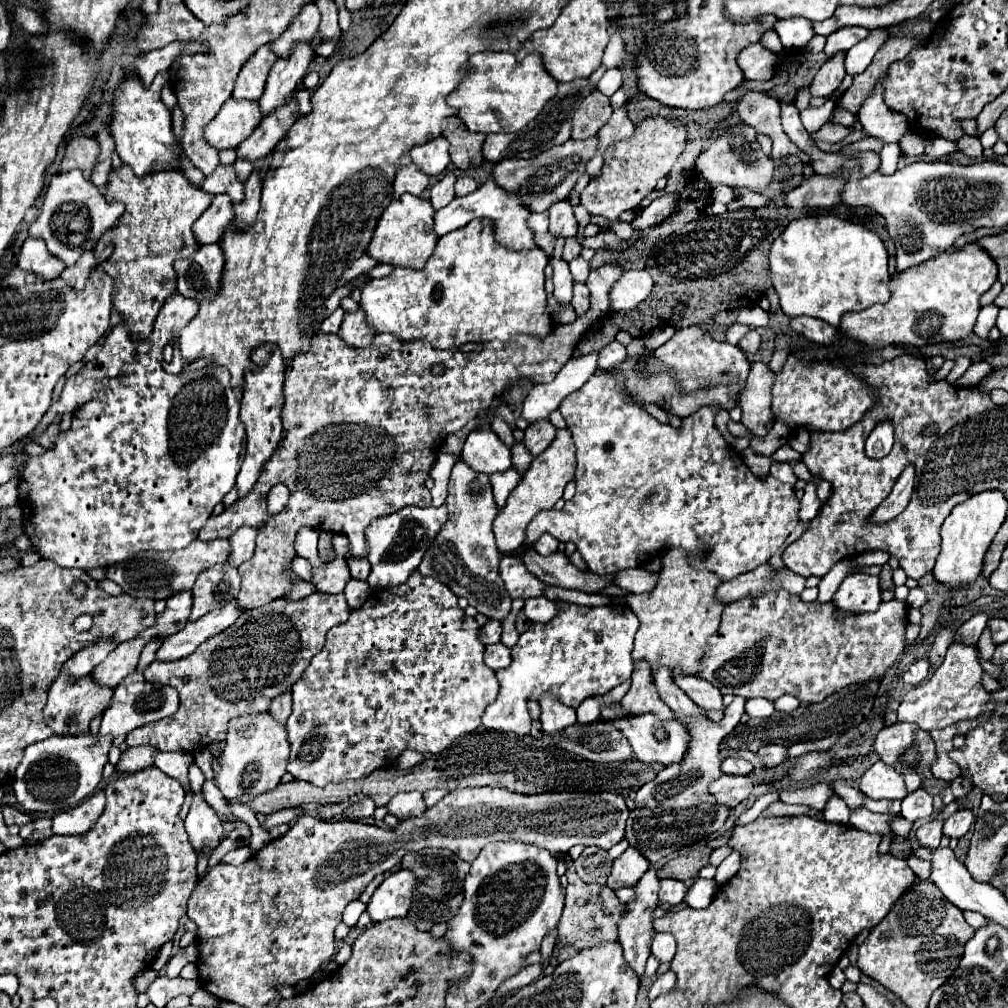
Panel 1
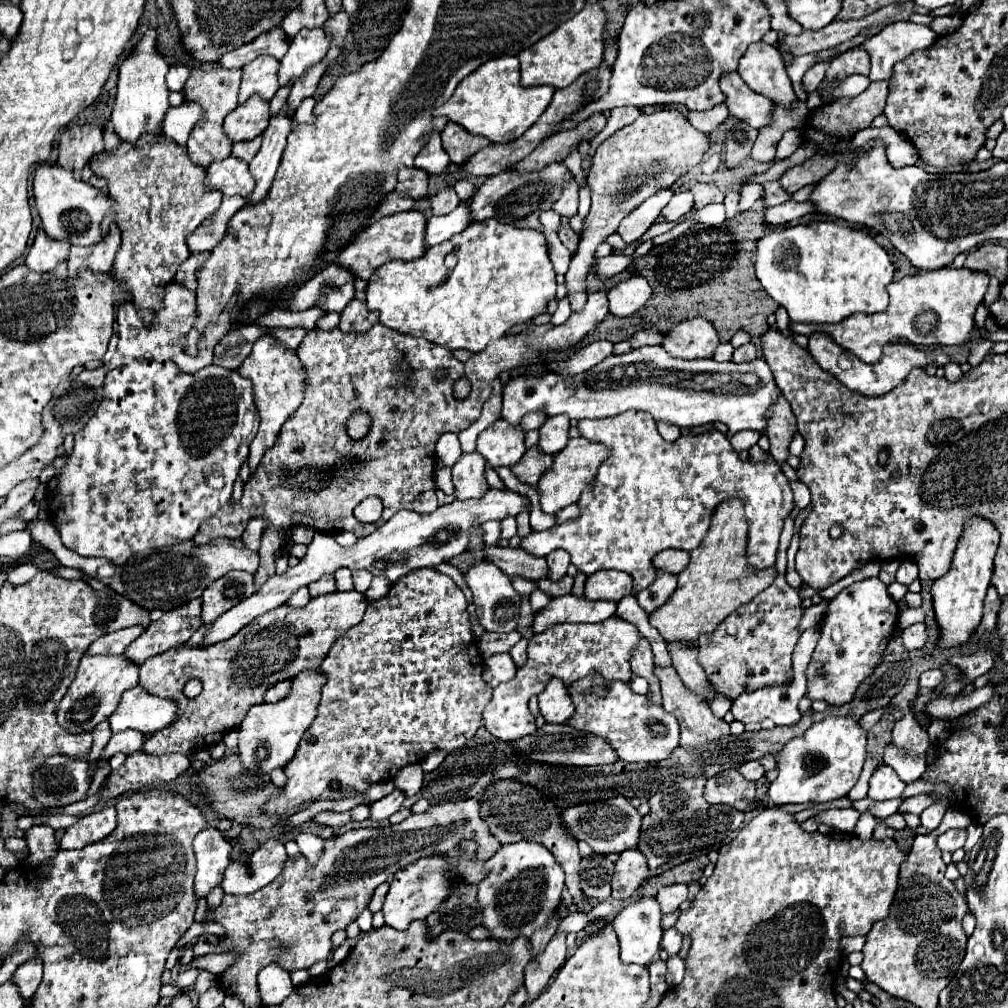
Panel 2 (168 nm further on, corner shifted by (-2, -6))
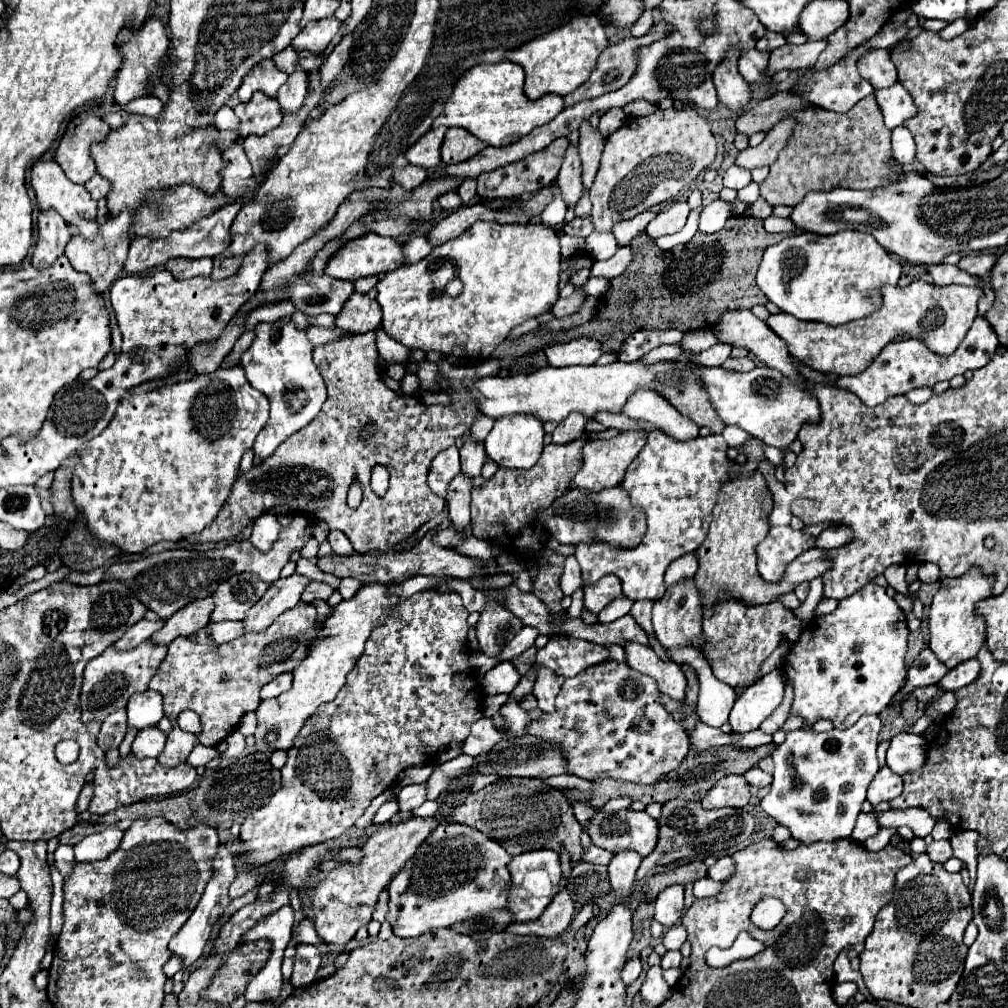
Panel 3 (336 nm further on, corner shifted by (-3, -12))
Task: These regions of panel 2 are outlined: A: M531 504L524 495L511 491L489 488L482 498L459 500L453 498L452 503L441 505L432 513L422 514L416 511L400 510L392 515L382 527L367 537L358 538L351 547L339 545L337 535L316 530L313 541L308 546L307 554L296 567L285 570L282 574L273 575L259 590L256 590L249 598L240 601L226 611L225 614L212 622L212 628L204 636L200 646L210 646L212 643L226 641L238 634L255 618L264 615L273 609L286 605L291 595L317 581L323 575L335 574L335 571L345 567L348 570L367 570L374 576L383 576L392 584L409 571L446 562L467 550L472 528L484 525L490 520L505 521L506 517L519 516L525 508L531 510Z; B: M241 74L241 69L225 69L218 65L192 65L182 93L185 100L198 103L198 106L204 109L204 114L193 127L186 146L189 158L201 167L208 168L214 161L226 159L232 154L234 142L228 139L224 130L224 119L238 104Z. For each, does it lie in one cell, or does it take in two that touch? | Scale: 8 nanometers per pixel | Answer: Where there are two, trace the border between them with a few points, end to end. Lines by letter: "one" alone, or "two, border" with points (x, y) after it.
A: one
B: one

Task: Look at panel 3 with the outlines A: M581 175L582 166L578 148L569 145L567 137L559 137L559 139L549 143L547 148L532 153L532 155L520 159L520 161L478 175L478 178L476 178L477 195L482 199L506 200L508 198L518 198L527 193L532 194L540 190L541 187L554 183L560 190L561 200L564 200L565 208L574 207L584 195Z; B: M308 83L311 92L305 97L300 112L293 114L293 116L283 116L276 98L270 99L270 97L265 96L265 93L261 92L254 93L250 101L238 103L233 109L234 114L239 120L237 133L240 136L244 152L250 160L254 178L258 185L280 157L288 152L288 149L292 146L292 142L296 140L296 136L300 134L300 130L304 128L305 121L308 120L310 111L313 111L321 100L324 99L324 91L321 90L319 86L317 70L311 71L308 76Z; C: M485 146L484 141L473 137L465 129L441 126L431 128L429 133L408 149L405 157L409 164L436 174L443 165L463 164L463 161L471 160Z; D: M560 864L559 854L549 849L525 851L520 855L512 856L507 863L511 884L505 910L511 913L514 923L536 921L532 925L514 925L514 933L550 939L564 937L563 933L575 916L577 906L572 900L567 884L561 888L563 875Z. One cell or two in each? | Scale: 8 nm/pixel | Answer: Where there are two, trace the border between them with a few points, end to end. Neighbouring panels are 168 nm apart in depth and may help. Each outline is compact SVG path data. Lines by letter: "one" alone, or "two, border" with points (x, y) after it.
A: two, border (569, 145), (560, 168), (556, 173), (554, 182)
B: two, border (283, 116), (279, 124), (264, 134), (252, 134), (241, 139)
C: two, border (447, 128), (440, 147), (440, 158), (444, 164)
D: two, border (561, 888), (547, 905), (535, 920)

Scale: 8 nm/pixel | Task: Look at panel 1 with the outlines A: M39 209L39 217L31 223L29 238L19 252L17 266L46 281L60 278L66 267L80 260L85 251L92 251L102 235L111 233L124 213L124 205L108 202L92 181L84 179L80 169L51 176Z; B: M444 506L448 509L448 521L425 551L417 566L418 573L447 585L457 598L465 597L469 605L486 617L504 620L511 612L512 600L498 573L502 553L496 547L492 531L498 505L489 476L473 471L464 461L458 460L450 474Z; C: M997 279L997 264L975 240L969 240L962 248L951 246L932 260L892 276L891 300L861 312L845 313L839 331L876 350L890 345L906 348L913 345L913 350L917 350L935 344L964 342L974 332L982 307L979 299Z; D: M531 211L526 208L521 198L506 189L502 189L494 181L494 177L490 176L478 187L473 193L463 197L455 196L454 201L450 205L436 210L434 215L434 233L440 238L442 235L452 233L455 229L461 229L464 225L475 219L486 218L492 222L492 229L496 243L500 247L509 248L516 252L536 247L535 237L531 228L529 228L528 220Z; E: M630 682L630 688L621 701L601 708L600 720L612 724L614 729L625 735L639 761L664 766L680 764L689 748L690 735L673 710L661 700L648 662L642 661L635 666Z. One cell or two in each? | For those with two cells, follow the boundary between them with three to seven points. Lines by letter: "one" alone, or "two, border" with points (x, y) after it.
A: two, border (29, 236), (40, 238), (46, 248), (66, 266)
B: one
C: one
D: one
E: two, border (618, 702), (617, 705), (629, 716), (650, 712), (662, 720), (676, 718)

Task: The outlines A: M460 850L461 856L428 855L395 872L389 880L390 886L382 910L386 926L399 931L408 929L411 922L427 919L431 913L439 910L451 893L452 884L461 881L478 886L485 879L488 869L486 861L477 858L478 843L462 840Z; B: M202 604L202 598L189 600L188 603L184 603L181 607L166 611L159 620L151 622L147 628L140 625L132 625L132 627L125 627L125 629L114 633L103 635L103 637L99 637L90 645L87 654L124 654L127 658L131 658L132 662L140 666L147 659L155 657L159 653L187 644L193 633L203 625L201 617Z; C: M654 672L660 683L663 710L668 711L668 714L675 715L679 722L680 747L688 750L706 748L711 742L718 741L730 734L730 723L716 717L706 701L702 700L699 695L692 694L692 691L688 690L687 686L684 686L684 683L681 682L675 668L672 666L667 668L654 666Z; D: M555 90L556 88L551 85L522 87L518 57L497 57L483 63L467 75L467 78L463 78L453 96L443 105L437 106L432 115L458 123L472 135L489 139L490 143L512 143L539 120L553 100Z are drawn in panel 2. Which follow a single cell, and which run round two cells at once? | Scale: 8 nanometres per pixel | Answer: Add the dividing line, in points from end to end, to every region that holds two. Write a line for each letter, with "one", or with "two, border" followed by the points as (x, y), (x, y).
A: one
B: two, border (145, 628), (134, 641), (124, 653)
C: one
D: one

